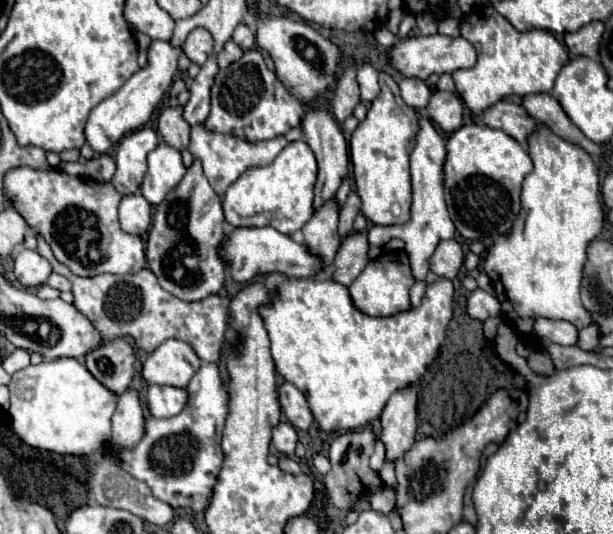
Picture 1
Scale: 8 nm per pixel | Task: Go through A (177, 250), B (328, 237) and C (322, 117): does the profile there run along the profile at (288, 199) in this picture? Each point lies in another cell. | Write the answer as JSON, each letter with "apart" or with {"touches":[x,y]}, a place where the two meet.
{"A":{"touches":[222,209]},"B":{"touches":[307,221]},"C":{"touches":[317,170]}}

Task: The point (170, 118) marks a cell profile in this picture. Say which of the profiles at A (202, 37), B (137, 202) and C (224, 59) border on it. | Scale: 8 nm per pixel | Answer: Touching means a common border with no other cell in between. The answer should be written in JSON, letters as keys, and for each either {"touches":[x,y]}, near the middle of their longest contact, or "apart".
{"A":"apart","B":"apart","C":"apart"}

